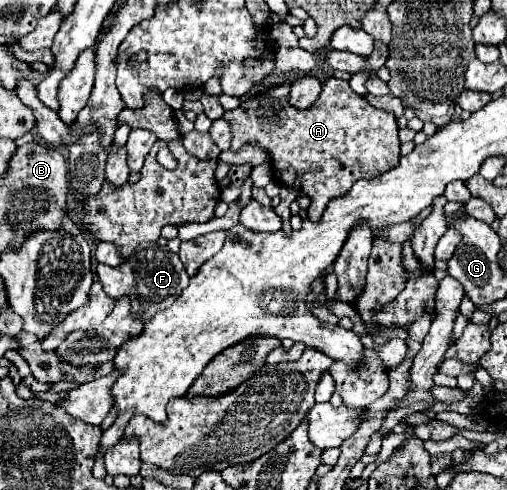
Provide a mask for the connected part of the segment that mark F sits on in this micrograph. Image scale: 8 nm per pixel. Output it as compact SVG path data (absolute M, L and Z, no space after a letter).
M139 245L129 261L121 263L119 267L109 267L109 265L97 265L97 275L99 281L105 289L107 295L111 297L129 297L131 299L131 313L133 317L141 321L149 321L155 313L161 309L167 309L175 297L181 295L181 291L189 285L189 275L185 273L185 267L179 259L179 255L171 253L167 245Z

